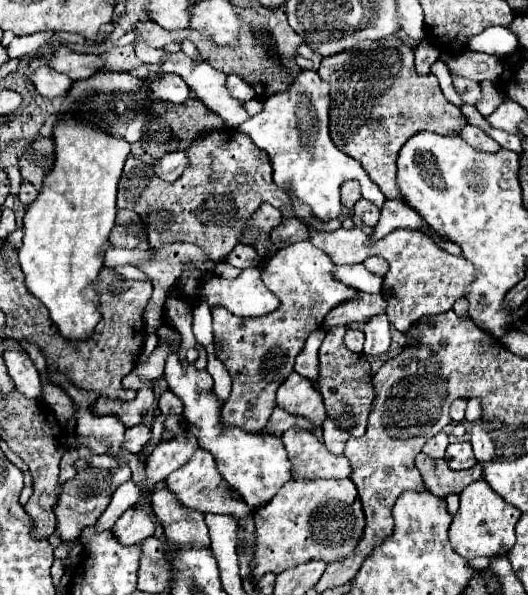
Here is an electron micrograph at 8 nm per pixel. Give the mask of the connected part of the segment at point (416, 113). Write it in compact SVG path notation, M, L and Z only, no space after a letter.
M394 34L392 38L384 38L384 42L360 42L356 50L344 50L334 56L322 58L318 74L322 80L326 80L332 86L330 88L330 98L332 98L330 136L336 148L346 152L354 160L358 160L386 198L400 198L400 192L396 188L396 158L400 148L408 142L410 136L422 130L442 134L442 136L454 136L454 134L460 134L460 130L466 124L462 110L444 98L436 76L416 74L412 46Z

